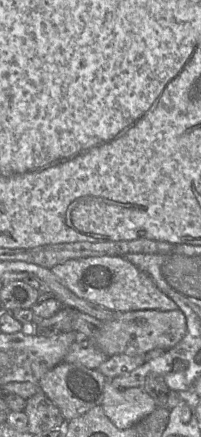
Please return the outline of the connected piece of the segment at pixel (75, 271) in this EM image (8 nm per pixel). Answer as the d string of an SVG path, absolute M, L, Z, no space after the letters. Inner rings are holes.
M123 256L76 258L51 268L69 290L78 297L114 312L138 310L172 311L177 304L163 293L153 279Z

